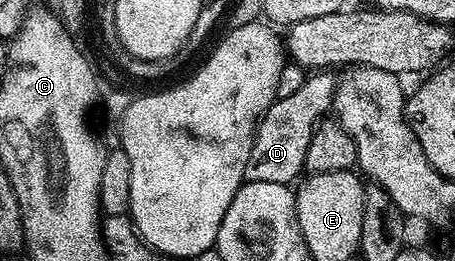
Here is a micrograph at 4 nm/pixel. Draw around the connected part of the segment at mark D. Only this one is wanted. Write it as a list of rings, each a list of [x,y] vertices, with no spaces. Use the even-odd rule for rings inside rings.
[[[329,72],[310,73],[304,84],[292,96],[277,98],[269,105],[269,109],[261,115],[261,121],[257,124],[251,156],[247,156],[245,182],[293,184],[302,177],[307,144],[311,144],[311,138],[322,121],[320,118],[325,113],[330,113],[333,105],[337,78],[331,75]]]

